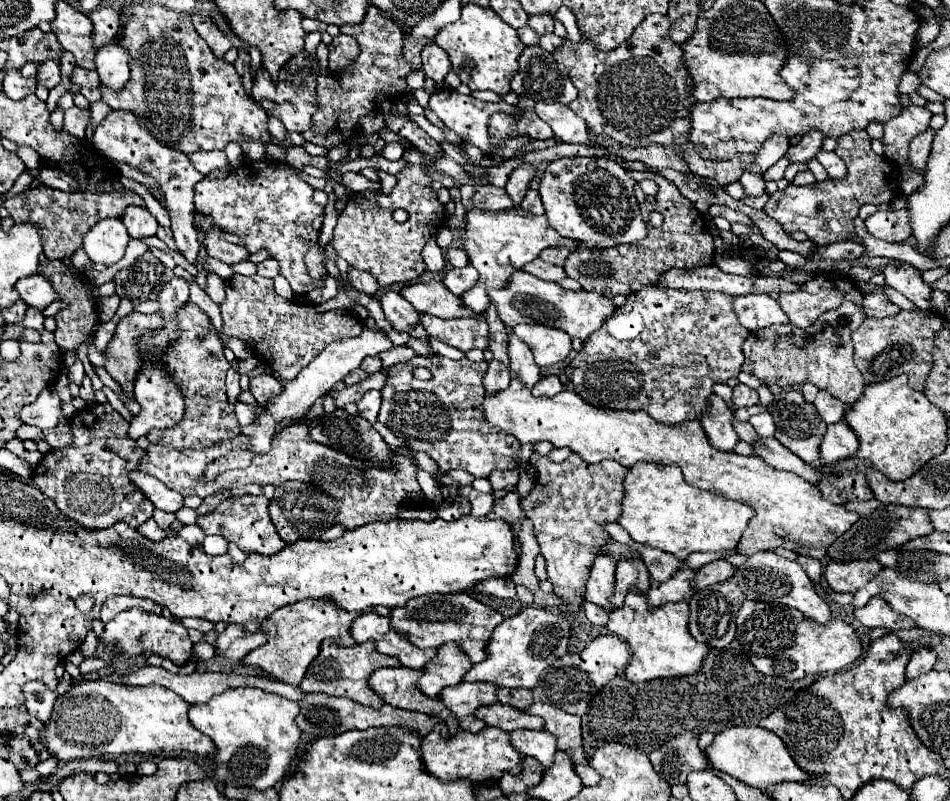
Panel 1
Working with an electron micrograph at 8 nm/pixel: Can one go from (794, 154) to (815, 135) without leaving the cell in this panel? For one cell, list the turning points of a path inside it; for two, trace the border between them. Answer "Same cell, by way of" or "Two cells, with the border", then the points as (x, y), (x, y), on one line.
Same cell, by way of (803, 154), (812, 144)

